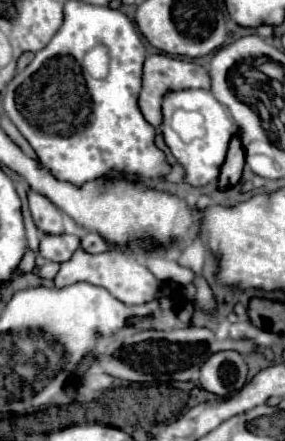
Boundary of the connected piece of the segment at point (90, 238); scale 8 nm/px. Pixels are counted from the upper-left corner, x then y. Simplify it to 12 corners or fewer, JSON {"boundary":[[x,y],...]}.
{"boundary":[[91,231],[81,237],[81,249],[87,253],[107,251],[107,241]]}

